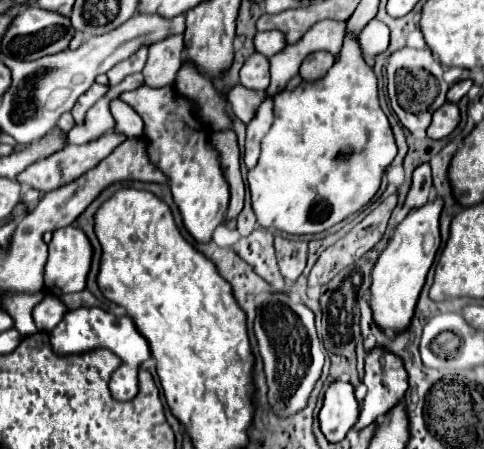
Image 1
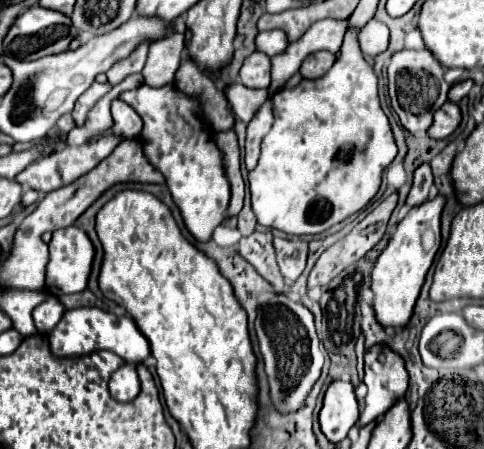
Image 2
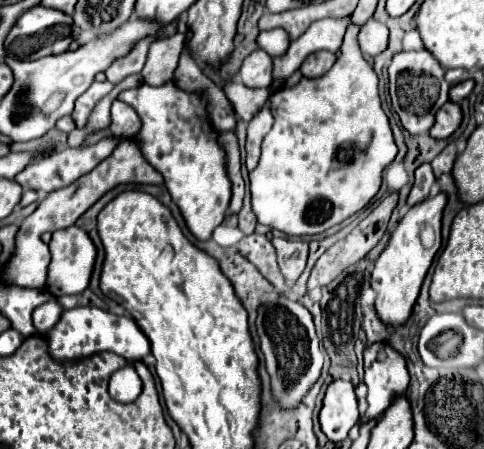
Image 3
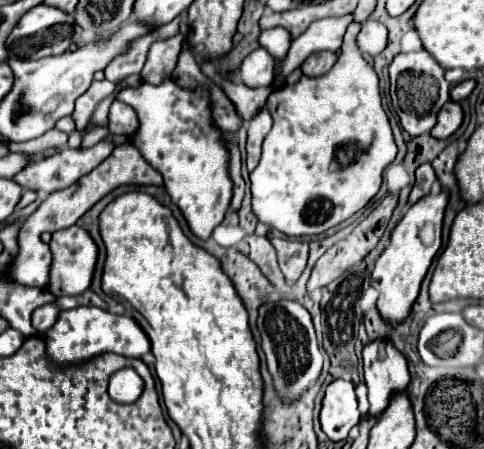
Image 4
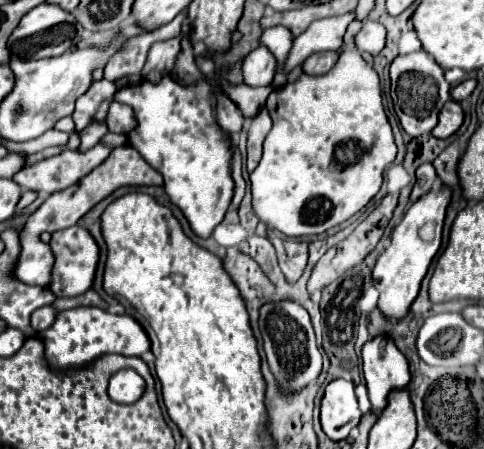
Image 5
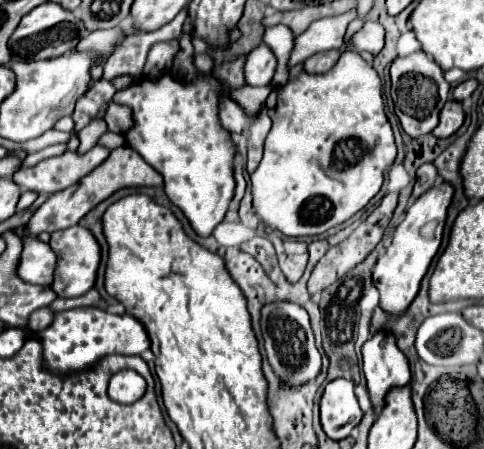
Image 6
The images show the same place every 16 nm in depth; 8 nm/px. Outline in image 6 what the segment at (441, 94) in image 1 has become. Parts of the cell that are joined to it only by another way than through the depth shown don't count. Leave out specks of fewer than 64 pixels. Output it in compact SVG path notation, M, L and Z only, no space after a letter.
M420 50L406 58L394 60L390 66L390 78L392 78L394 108L396 108L396 114L400 118L404 132L410 138L420 138L424 134L430 134L440 120L440 110L450 90L450 84L444 80L438 64L432 58L424 56L424 52Z

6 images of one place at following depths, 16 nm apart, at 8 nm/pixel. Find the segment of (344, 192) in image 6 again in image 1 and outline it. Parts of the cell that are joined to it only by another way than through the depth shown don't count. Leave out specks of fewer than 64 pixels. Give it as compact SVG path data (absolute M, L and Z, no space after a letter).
M350 32L344 38L334 66L322 80L302 80L294 90L282 90L274 96L274 124L262 140L262 154L256 168L248 172L252 208L258 224L264 228L274 226L280 232L296 236L324 232L362 210L376 196L382 174L394 156L396 144L392 128L378 100L378 78L364 62L358 38Z

